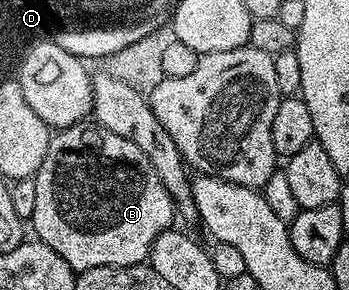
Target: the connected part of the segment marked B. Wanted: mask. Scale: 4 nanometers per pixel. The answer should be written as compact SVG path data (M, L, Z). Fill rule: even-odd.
M98 124L88 125L65 126L57 129L49 137L48 151L34 175L36 179L34 212L30 219L32 230L36 233L33 235L50 248L54 248L54 252L58 252L58 256L62 256L62 260L66 260L66 264L70 264L73 272L79 272L86 268L102 268L103 266L133 266L147 259L157 236L173 225L172 217L175 219L178 214L176 203L172 201L170 192L166 192L162 180L158 180L158 172L154 172L150 160L146 160L146 152L142 152L142 148L138 148L138 144L134 144L134 140L126 140L122 136L114 136L114 132L110 132Z

